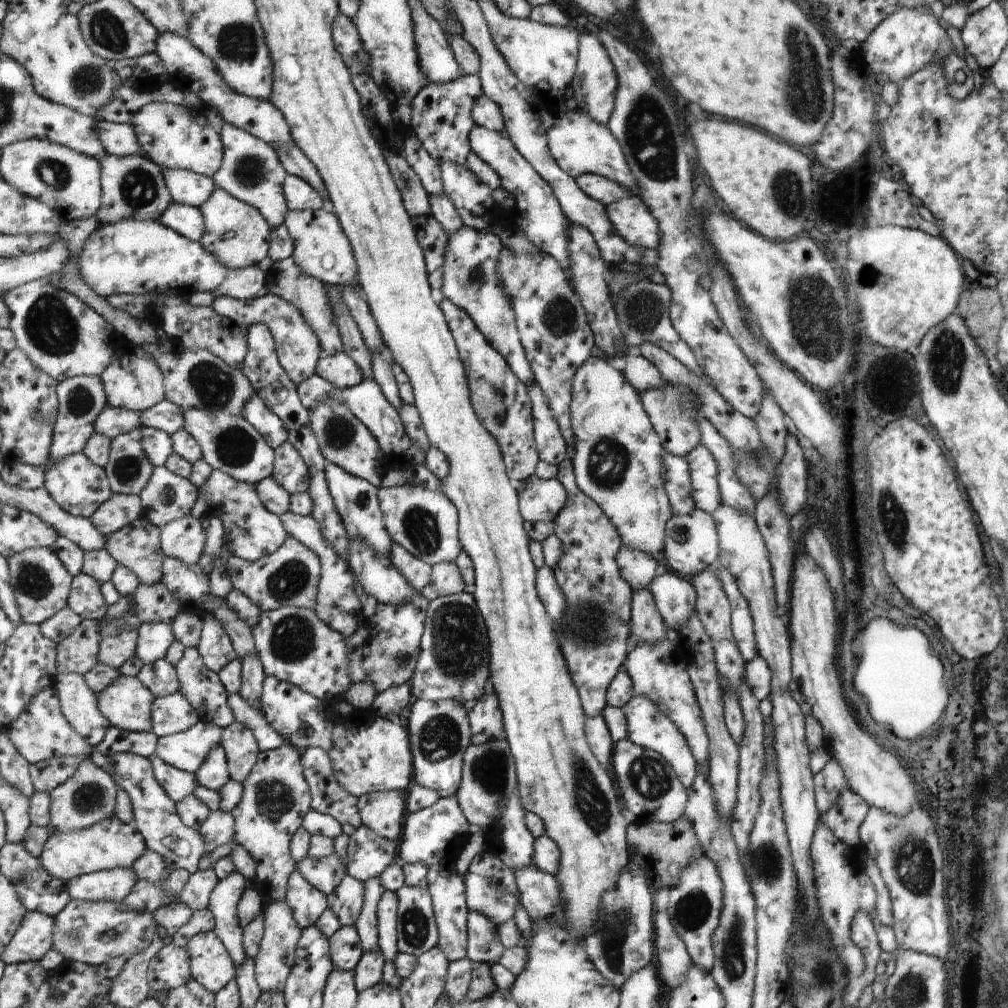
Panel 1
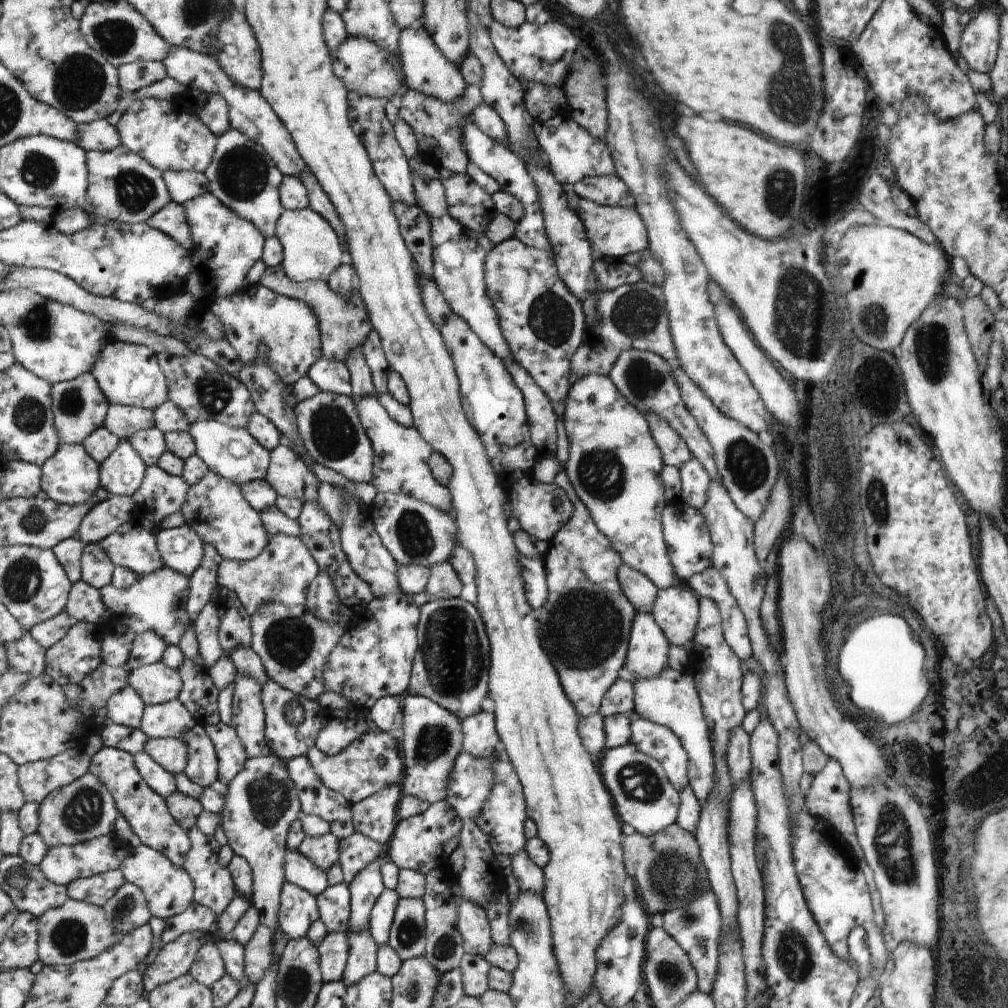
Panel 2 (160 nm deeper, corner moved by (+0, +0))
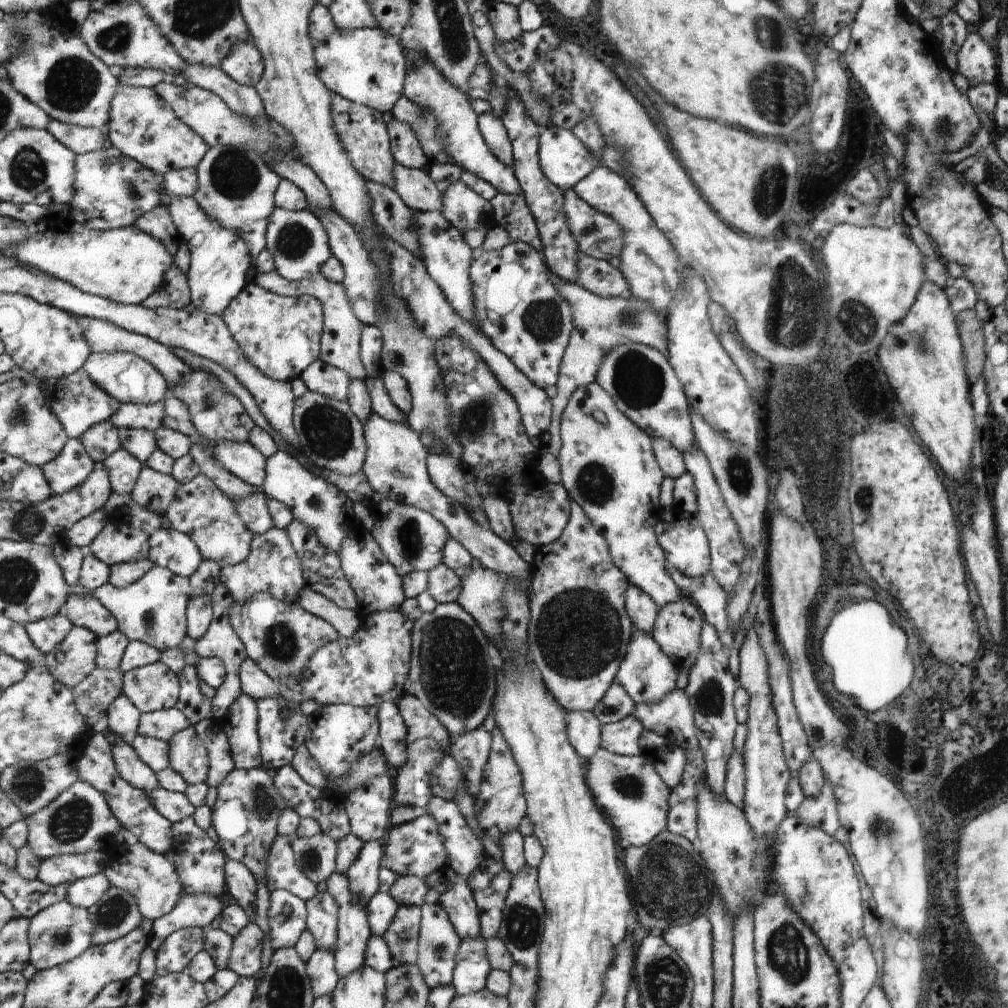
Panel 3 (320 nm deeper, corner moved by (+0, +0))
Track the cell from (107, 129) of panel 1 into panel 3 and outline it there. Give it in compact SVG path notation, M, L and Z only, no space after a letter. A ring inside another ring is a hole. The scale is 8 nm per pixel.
M50 121L47 132L53 134L66 148L70 148L77 156L82 153L104 149L107 136L97 127L80 127L59 121Z

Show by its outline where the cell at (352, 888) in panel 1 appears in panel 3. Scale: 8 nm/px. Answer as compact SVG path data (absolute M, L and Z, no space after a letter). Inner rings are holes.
M330 892L317 893L306 902L306 929L312 932L316 949L336 950L338 938L338 902Z

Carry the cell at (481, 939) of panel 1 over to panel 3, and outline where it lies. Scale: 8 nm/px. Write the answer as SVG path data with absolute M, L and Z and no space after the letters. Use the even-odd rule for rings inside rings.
M446 865L428 877L426 884L441 891L440 903L461 940L481 937L480 912L464 879Z

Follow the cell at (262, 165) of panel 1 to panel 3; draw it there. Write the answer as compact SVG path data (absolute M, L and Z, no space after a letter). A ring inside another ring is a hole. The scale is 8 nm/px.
M212 146L209 148L208 152L206 152L206 156L204 156L204 158L202 158L202 162L200 162L200 164L198 164L197 170L197 180L198 180L198 190L196 190L196 192L194 192L193 194L193 198L194 200L196 200L201 206L202 208L204 208L204 210L206 210L206 214L208 214L208 216L210 216L210 218L212 218L212 220L218 220L218 222L220 222L220 224L222 224L222 226L224 226L224 228L230 228L230 230L234 230L234 232L236 232L236 234L238 234L238 236L242 236L242 240L246 240L246 244L248 244L248 248L250 248L250 260L253 261L253 266L254 267L254 261L255 258L258 257L259 255L261 255L261 253L263 251L265 251L266 249L266 235L268 234L268 220L270 220L275 208L276 208L276 204L274 203L274 196L276 194L276 190L280 184L280 178L278 177L278 174L274 173L274 170L268 166L268 164L266 164L265 159L262 158L262 156L260 156L260 154L256 154L256 152L254 152L254 148L232 148L232 146Z

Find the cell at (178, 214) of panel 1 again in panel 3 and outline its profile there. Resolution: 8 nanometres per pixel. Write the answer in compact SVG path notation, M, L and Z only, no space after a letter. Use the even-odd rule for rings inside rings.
M156 206L154 210L138 218L134 225L138 230L160 240L166 246L166 252L170 252L172 256L177 254L180 245L186 244L185 237L178 232L177 225L170 216L168 206Z

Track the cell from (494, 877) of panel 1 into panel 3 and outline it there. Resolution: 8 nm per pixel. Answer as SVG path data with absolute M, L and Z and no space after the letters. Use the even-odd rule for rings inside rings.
M434 796L426 809L436 818L438 830L443 834L444 850L448 854L446 865L467 881L470 874L486 860L487 853L482 842L453 801Z

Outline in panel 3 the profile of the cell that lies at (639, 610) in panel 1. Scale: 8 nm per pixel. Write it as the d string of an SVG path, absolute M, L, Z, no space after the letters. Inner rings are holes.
M633 630L628 644L624 661L620 664L616 678L626 694L634 700L635 704L656 704L668 692L677 688L677 669L673 666L668 656L662 652L652 634L644 634L640 630Z

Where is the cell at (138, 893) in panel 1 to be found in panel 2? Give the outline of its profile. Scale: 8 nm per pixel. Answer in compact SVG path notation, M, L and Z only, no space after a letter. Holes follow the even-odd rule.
M130 882L122 884L102 908L123 936L130 935L130 932L145 926L153 918L142 888Z

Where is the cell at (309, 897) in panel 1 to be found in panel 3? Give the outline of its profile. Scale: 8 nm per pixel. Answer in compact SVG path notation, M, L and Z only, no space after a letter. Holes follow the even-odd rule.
M288 890L271 891L268 906L269 940L272 940L274 951L280 948L293 948L300 936L307 930L306 902L293 896Z

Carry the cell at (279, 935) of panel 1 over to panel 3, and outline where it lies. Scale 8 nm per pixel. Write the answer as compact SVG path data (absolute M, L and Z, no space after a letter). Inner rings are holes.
M250 922L241 934L234 938L232 954L228 958L228 969L240 977L251 978L262 971L265 932Z

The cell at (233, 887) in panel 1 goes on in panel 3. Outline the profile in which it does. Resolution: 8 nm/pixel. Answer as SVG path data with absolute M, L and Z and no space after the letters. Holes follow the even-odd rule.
M184 818L182 822L173 825L174 840L170 857L181 878L184 894L208 894L219 898L227 890L224 866L227 859L221 847L213 842L208 833L196 825L191 818Z

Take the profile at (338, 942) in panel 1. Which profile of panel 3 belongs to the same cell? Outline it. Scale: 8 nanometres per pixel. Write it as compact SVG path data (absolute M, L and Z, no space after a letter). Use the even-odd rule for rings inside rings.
M318 948L307 961L307 972L316 999L320 998L320 996L331 996L340 983L337 974L337 957L334 955L334 951L330 952L330 950L320 950Z

